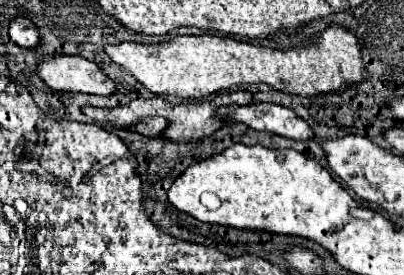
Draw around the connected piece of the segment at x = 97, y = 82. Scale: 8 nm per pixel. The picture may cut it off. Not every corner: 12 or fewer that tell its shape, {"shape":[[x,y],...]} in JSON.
{"shape":[[61,55],[37,75],[55,91],[113,95],[115,83],[83,57]]}

